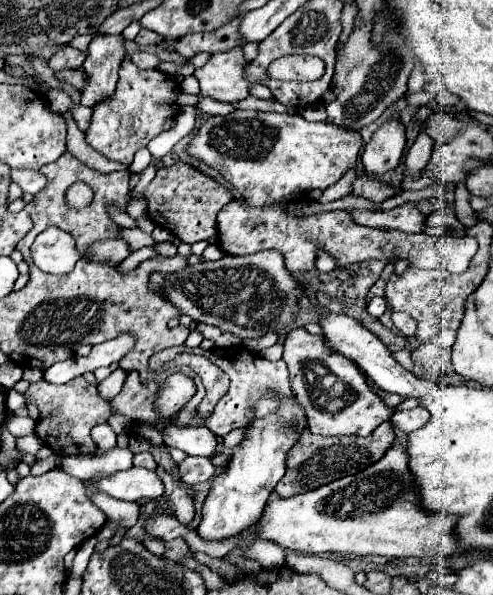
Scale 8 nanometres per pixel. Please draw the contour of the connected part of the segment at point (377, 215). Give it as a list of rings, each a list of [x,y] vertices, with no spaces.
[[[405,202],[387,212],[373,212],[373,210],[349,210],[351,218],[357,224],[377,226],[377,228],[395,228],[403,232],[421,232],[425,228],[427,216],[417,208],[415,202]]]

